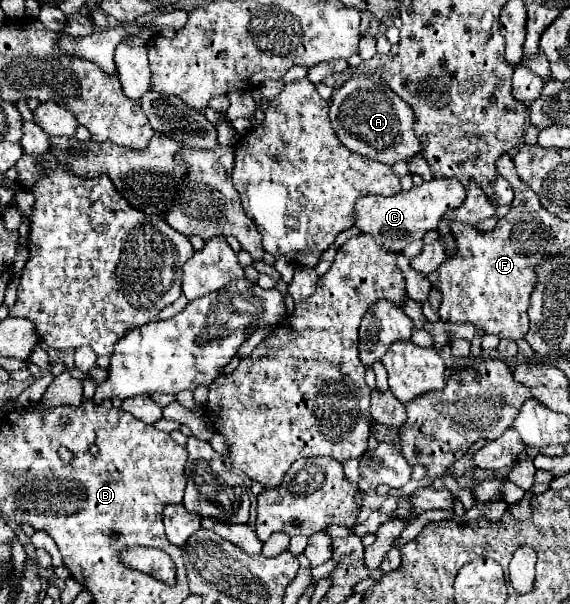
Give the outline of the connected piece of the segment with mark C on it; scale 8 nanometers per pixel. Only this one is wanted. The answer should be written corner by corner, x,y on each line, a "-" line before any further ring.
436,178
430,182
424,182
422,186
412,186
408,192
400,192
396,196
362,196
356,200
354,206
354,224
360,228
362,234
374,234
378,244
388,246
392,252
402,252
410,242
420,240
428,230
438,228
440,218
444,216
444,212
450,208
458,208
466,198
466,190
464,186
454,180
454,178

